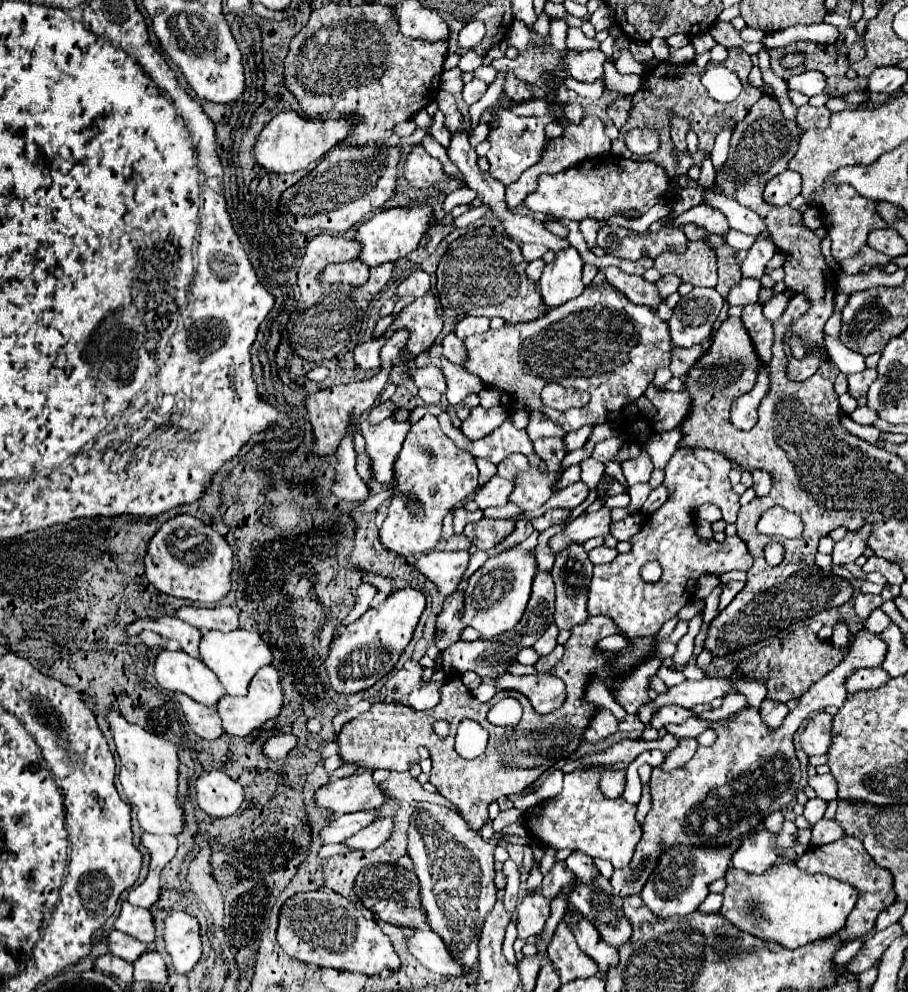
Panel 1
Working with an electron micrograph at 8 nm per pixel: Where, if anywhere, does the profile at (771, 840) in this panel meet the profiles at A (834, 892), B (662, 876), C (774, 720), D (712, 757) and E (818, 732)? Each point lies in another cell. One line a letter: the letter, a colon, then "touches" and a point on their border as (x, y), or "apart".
A: touches (751, 872)
B: touches (734, 852)
C: apart
D: touches (753, 830)
E: apart

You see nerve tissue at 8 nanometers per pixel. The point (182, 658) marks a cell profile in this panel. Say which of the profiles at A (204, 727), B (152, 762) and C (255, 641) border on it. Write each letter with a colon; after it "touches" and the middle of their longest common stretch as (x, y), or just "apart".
A: touches (197, 700)
B: apart
C: touches (214, 674)

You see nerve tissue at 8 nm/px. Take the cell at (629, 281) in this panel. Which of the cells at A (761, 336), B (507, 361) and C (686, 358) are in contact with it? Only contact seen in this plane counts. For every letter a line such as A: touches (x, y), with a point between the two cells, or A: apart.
A: apart
B: touches (629, 298)
C: apart

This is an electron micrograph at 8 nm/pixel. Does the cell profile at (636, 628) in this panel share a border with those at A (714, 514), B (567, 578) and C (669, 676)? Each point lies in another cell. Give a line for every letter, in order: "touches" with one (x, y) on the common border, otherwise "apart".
A: touches (709, 503)
B: touches (588, 595)
C: apart

